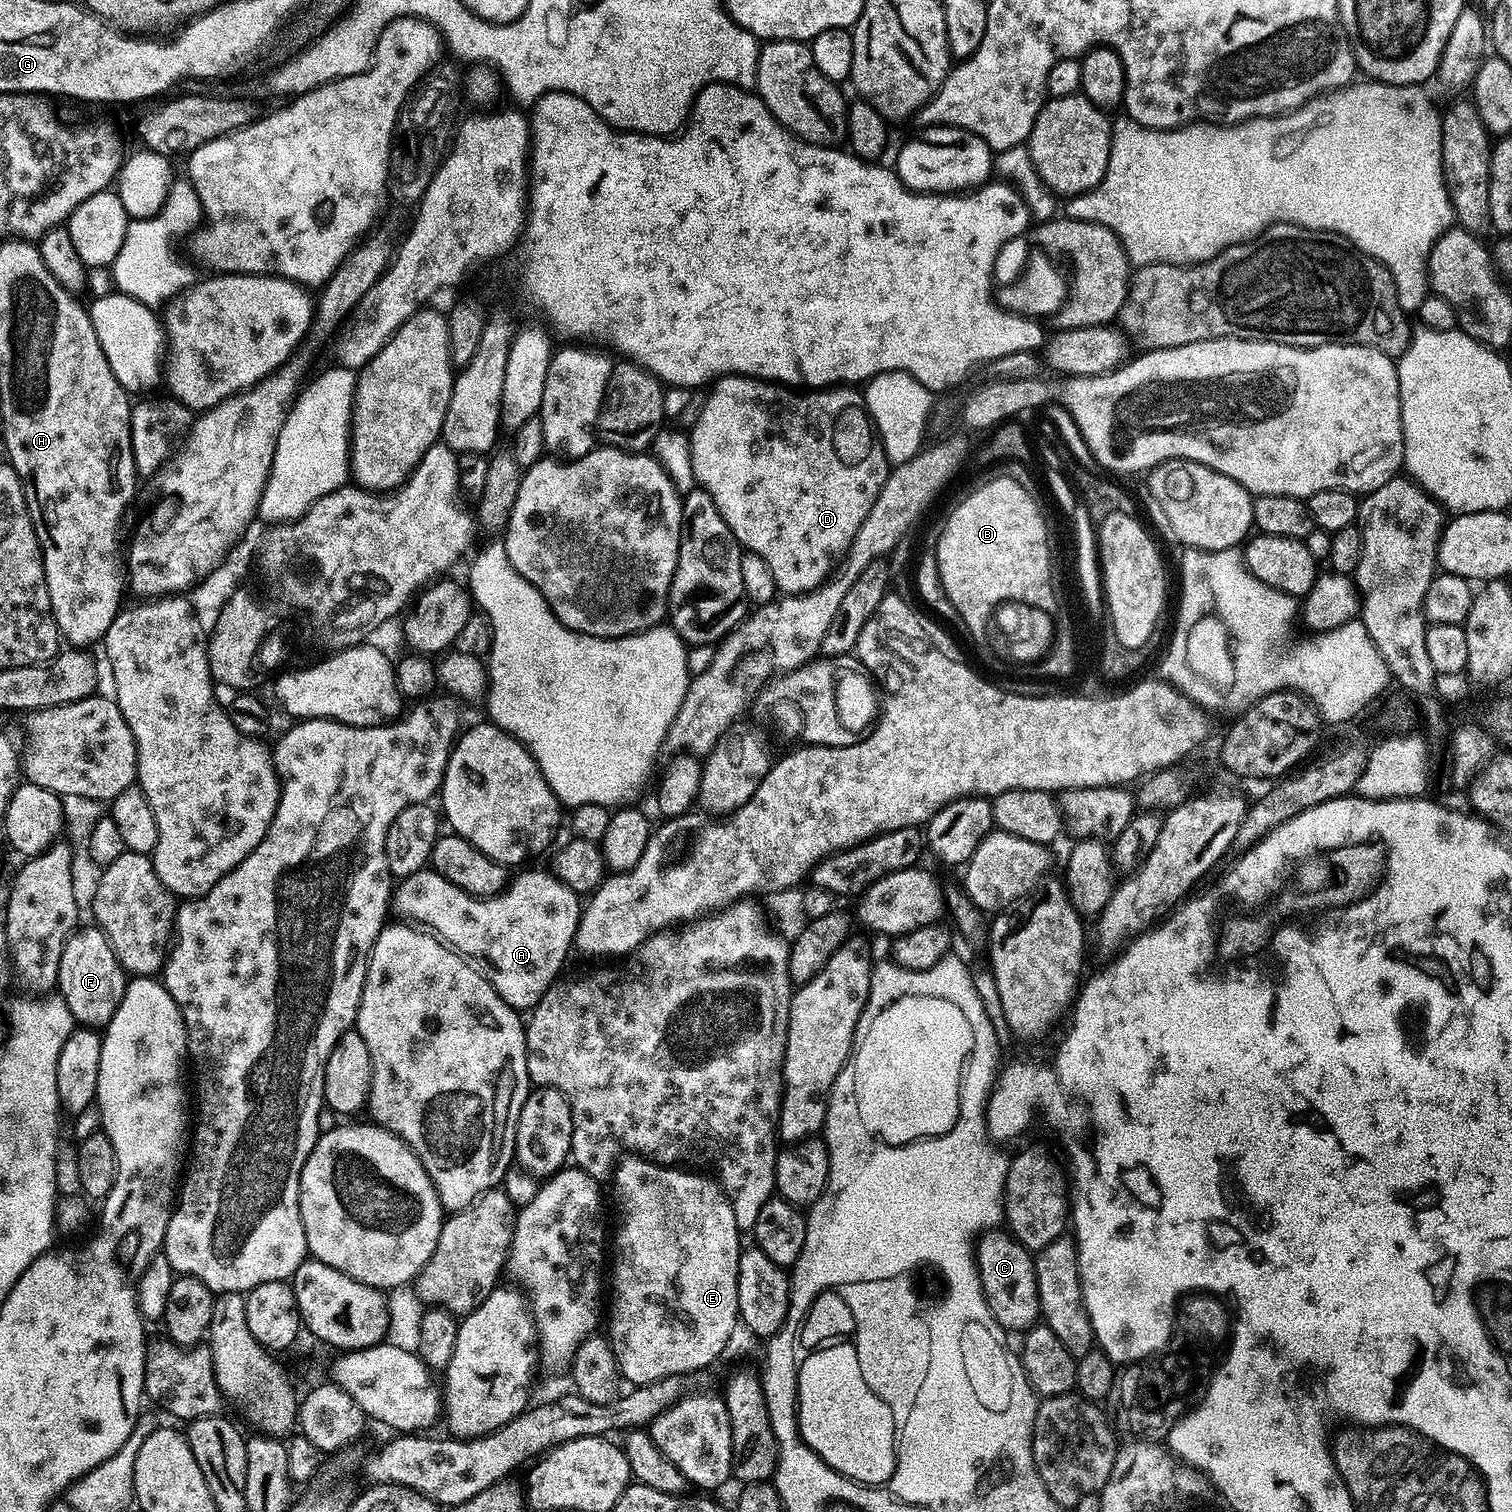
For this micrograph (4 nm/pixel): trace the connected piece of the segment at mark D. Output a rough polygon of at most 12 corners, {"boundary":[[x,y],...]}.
{"boundary":[[723,375],[697,485],[781,593],[847,557],[890,471],[863,391]]}

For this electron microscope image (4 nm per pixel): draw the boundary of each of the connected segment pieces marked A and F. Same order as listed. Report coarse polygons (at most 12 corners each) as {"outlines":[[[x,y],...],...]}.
{"outlines":[[[435,870],[390,908],[531,1010],[573,951],[582,900],[548,870],[471,896]],[[99,927],[68,937],[56,982],[77,1025],[114,1018],[129,977]]]}

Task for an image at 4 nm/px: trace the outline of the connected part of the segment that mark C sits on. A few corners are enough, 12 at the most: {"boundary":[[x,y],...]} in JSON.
{"boundary":[[1011,1231],[974,1248],[1000,1327],[1024,1334],[1041,1319],[1033,1253]]}

